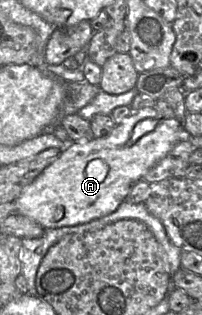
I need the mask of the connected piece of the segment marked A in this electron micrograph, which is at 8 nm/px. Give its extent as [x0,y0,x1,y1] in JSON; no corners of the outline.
[16,107,184,229]

